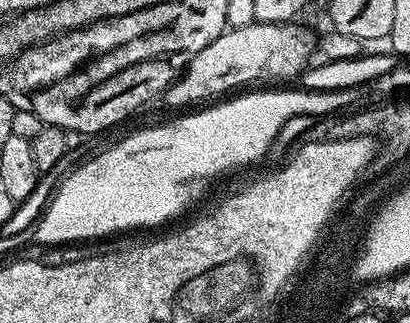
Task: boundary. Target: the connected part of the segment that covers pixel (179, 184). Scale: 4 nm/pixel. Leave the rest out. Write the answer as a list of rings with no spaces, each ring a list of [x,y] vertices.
[[[357,86],[333,91],[277,89],[281,88],[241,92],[233,96],[238,98],[230,97],[206,105],[201,108],[206,110],[198,114],[189,114],[174,122],[165,120],[155,128],[134,130],[126,133],[126,138],[110,150],[95,155],[90,162],[82,161],[58,186],[57,193],[49,199],[44,214],[36,223],[40,245],[82,243],[124,231],[140,231],[147,226],[161,226],[179,217],[192,202],[199,201],[212,178],[220,179],[230,172],[257,164],[253,162],[268,152],[277,133],[292,118],[300,114],[329,116],[344,111],[344,106],[358,105]]]

